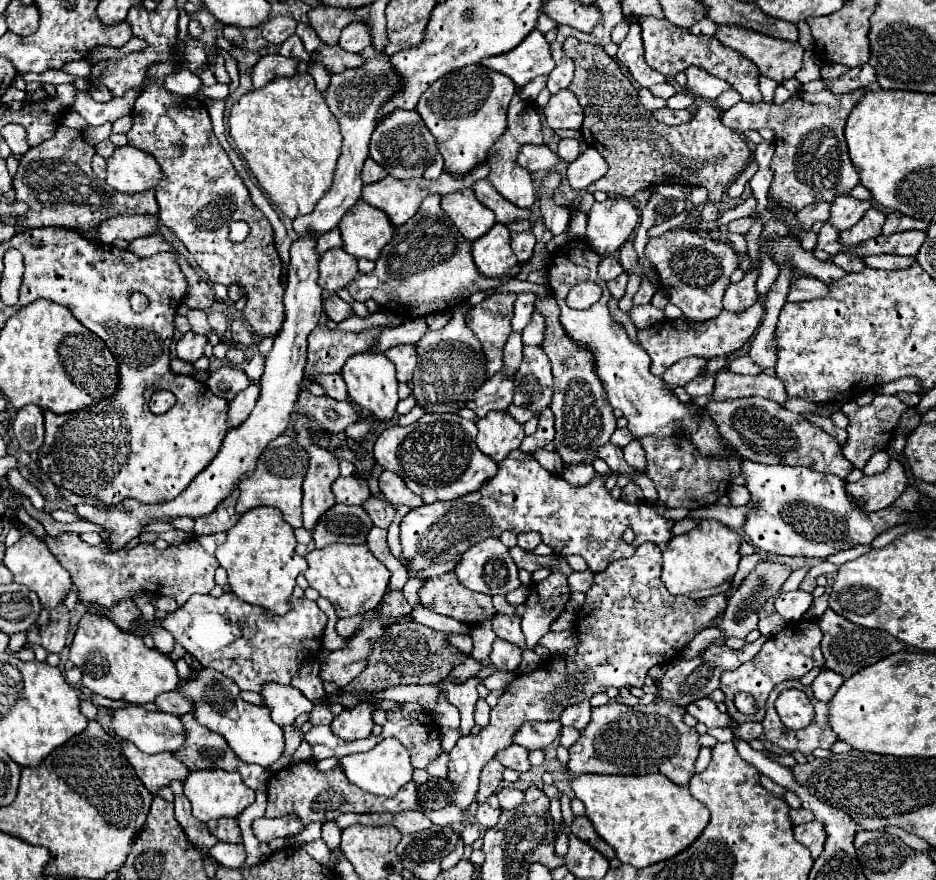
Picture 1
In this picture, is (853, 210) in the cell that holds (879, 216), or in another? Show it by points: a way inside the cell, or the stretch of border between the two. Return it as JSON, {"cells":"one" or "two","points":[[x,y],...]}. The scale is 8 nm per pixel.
{"cells":"two","points":[[840,232],[846,231],[847,229],[853,227],[853,225],[856,225],[863,218],[863,215],[865,215],[865,213],[872,207]]}

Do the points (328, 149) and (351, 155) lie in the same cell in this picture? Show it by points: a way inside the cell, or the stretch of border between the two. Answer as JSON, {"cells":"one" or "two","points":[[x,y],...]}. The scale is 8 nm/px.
{"cells":"two","points":[[328,190],[331,189],[332,178],[335,176],[337,161],[342,151],[340,125],[330,110]]}

